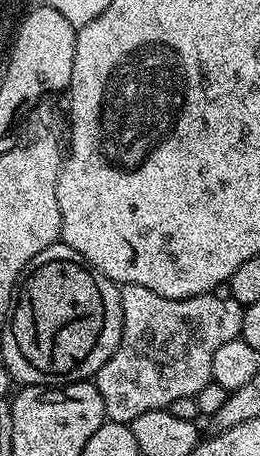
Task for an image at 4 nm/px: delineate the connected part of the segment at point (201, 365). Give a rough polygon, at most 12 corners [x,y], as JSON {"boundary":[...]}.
{"boundary":[[120,288],[106,420],[195,398],[244,306]]}

